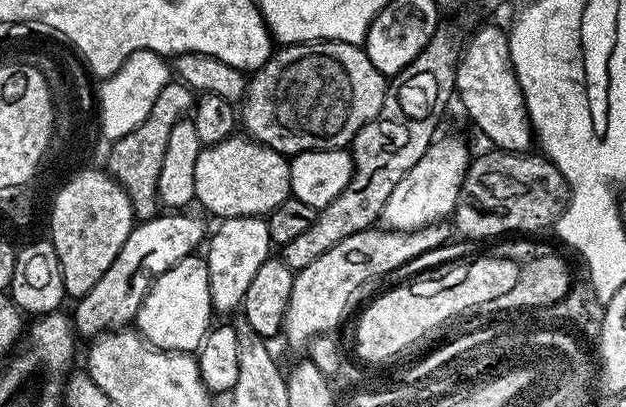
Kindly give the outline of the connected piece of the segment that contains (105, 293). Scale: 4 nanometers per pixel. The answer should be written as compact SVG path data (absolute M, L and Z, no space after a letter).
M158 214L149 220L140 221L131 230L127 242L123 242L123 250L111 262L107 274L91 286L85 296L76 301L77 309L71 312L74 333L78 337L96 338L110 330L120 329L128 322L136 321L137 311L143 298L149 292L149 287L159 274L171 270L175 262L194 255L197 247L207 240L207 228L197 216L189 214Z

